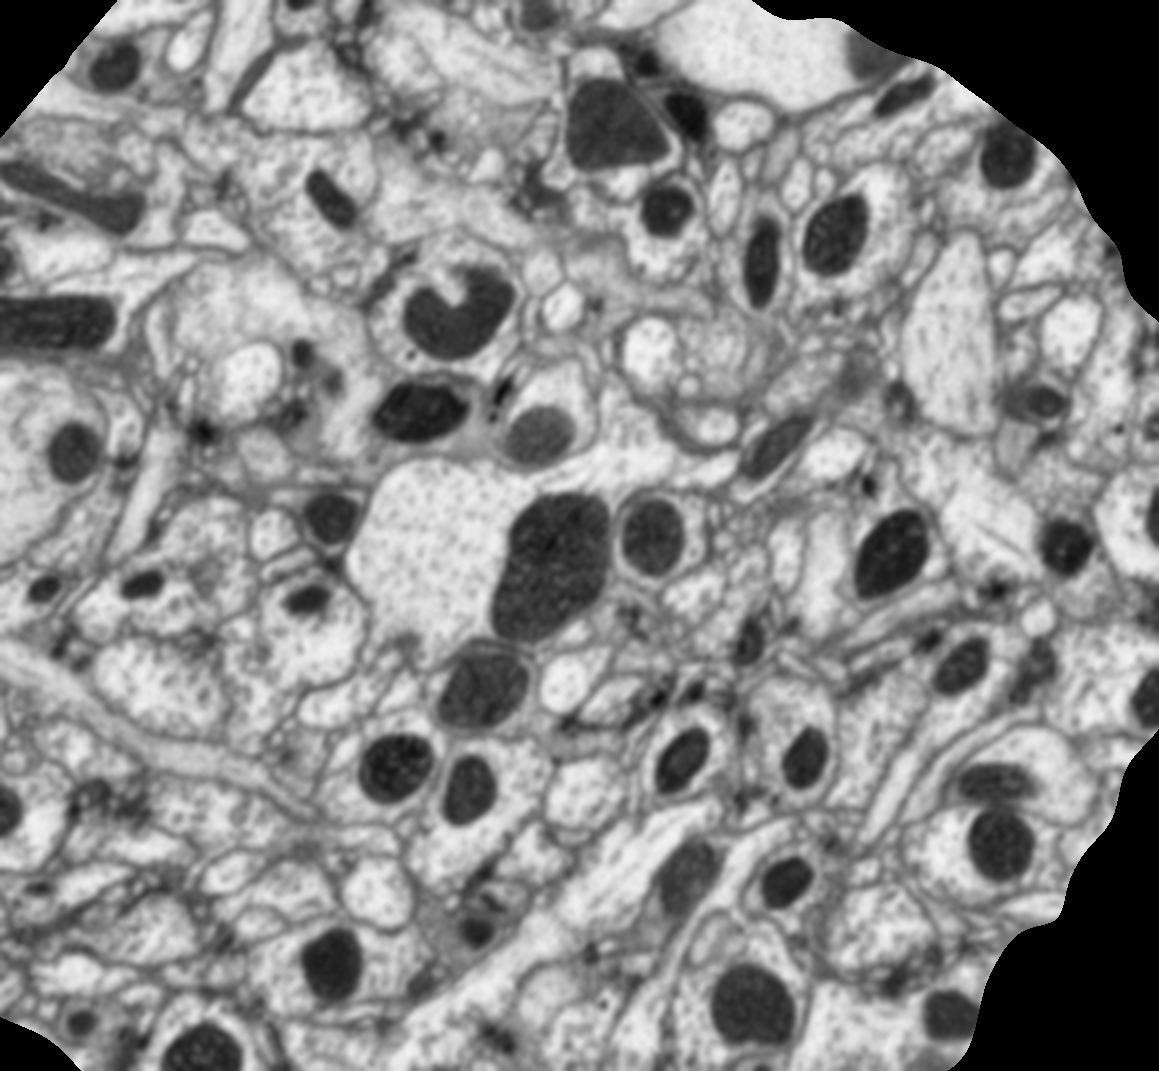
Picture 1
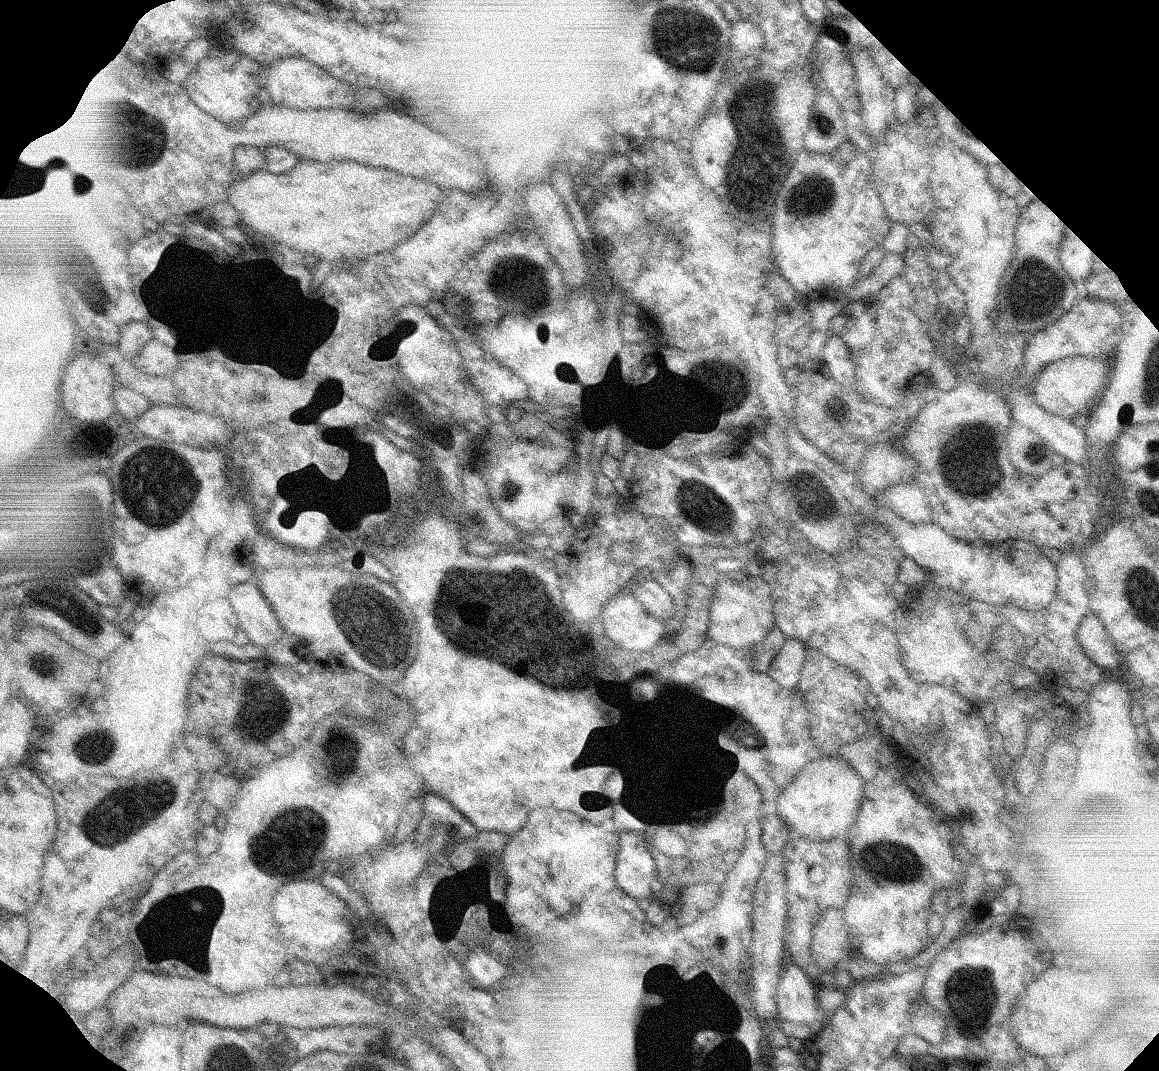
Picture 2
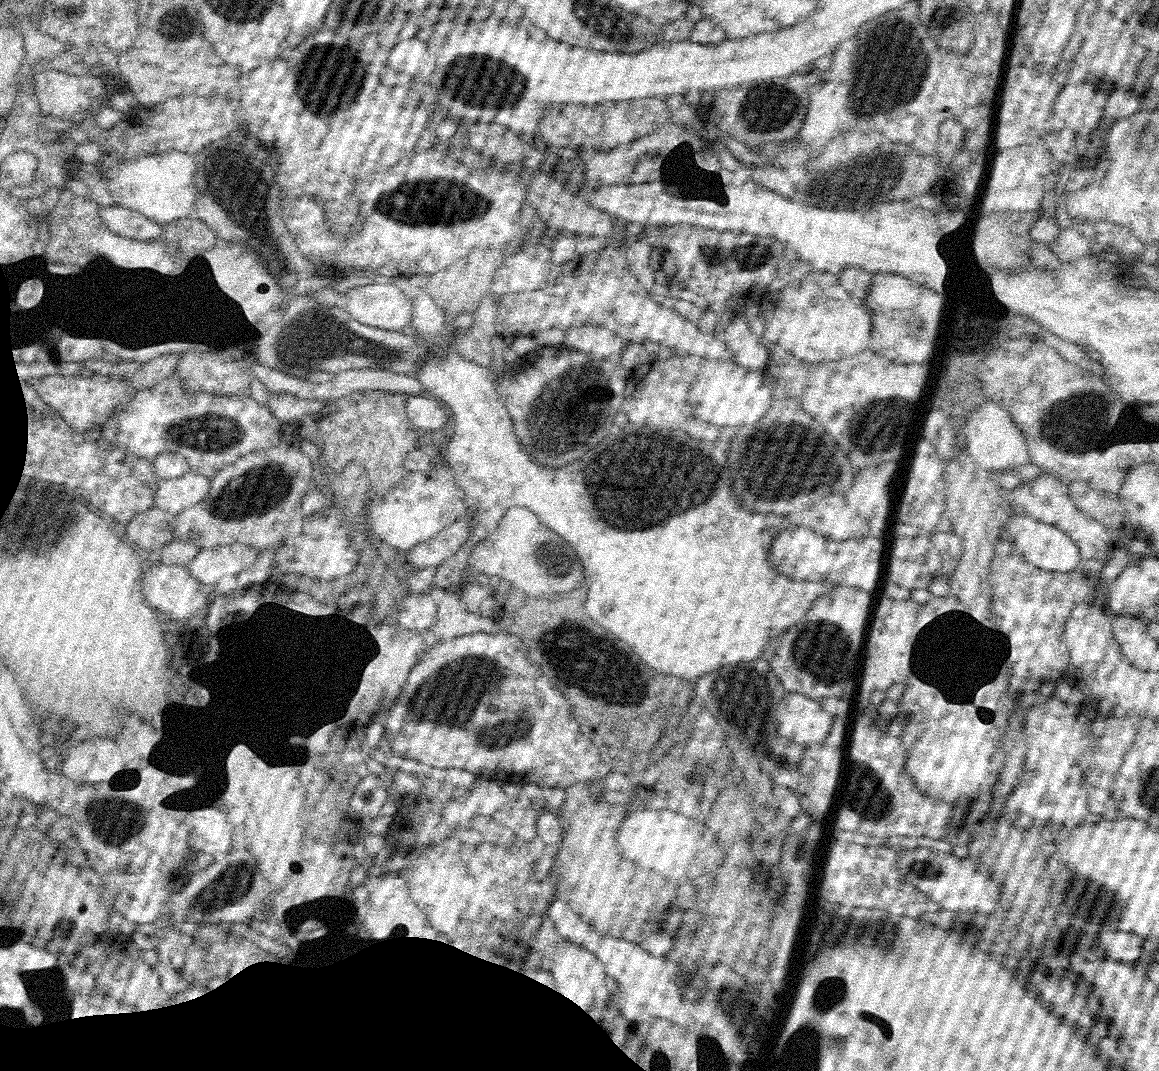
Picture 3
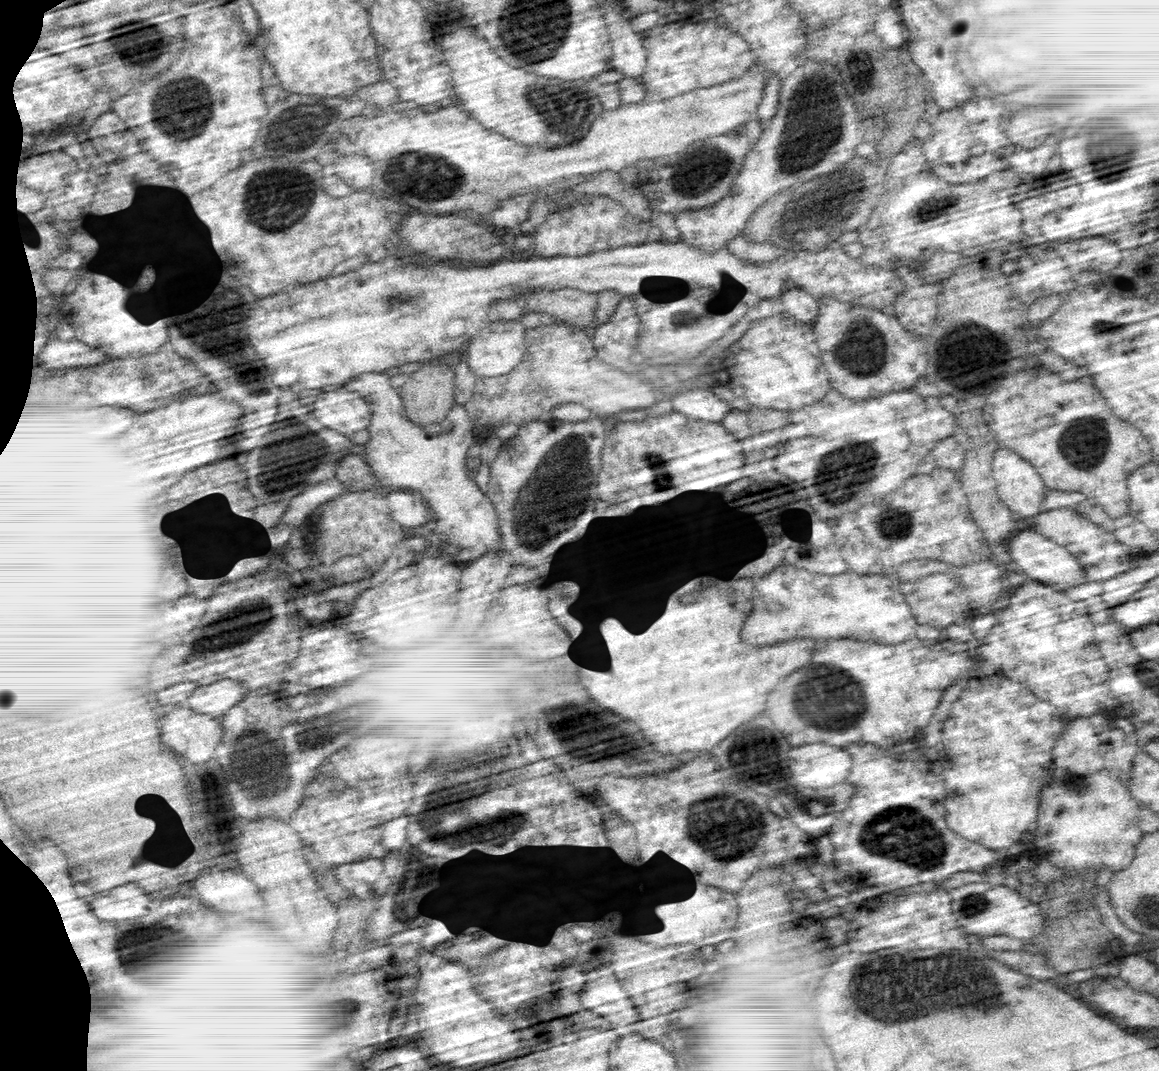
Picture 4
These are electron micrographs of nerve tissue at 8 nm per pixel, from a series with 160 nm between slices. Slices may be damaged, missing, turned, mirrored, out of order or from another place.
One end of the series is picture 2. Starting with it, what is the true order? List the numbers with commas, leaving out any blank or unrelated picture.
2, 1, 3, 4

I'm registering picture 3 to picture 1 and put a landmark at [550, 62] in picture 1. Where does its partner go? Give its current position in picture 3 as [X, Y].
[236, 765]

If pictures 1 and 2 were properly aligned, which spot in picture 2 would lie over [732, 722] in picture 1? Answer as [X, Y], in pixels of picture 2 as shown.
[669, 457]

